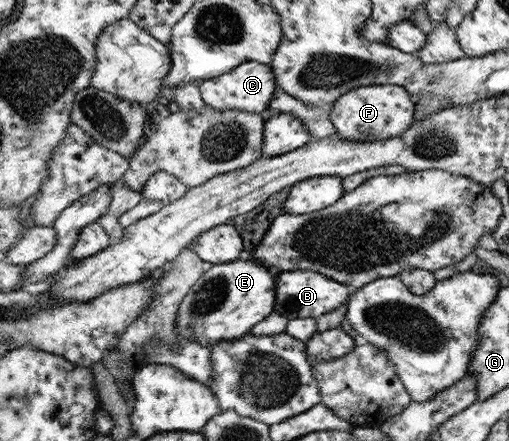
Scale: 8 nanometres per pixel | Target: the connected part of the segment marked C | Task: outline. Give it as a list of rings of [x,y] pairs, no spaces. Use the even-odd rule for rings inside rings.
[[[249,62],[241,64],[232,72],[203,80],[199,85],[202,100],[207,106],[218,110],[242,110],[260,114],[269,108],[269,104],[276,94],[277,81],[271,64]]]

